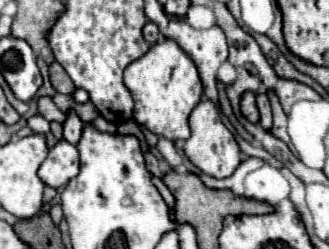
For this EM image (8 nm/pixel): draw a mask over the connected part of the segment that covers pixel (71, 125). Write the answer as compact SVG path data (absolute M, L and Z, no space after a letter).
M73 111L67 113L67 121L63 123L63 137L65 137L65 141L77 145L79 139L81 139L83 127L85 127L85 123L83 123L83 121L73 113Z

